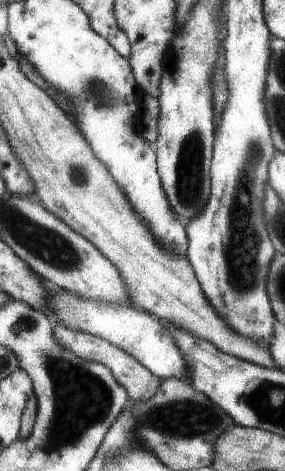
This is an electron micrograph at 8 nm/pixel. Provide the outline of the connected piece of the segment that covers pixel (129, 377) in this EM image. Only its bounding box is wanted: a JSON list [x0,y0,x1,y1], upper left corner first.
[55,324,162,403]

